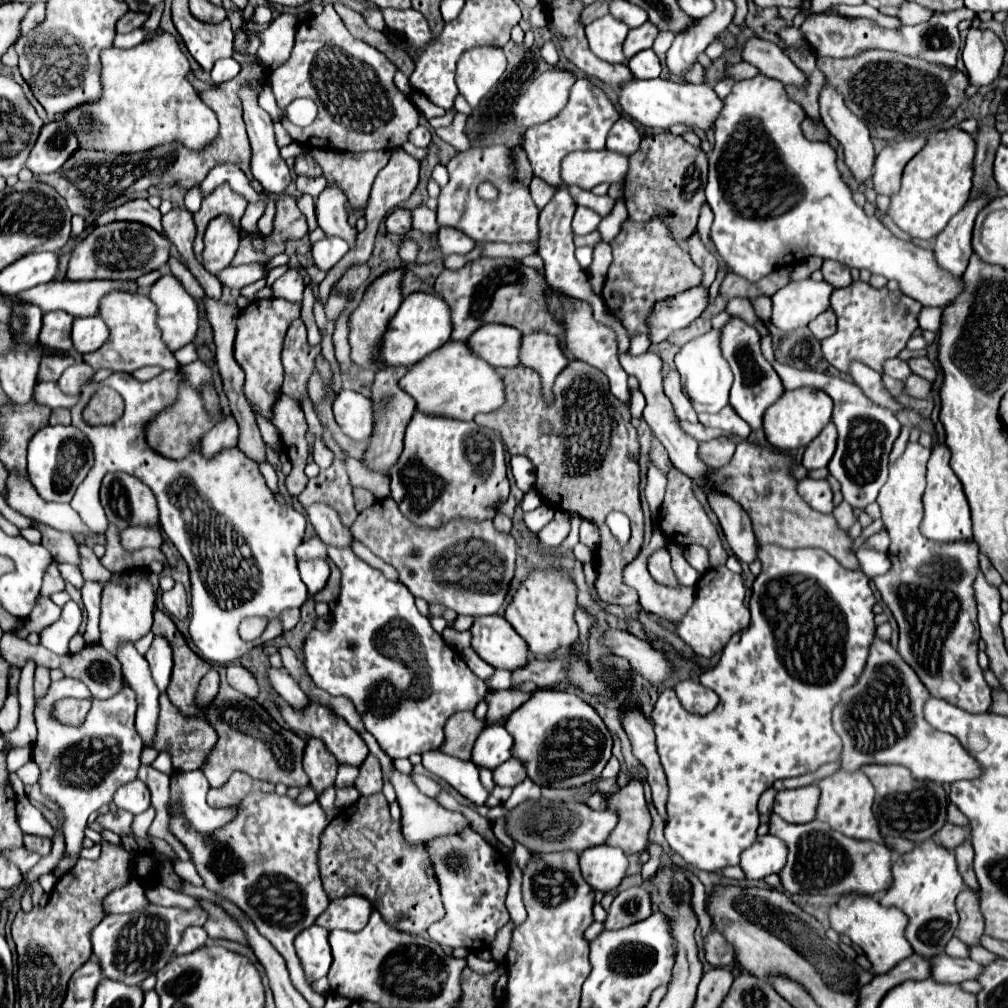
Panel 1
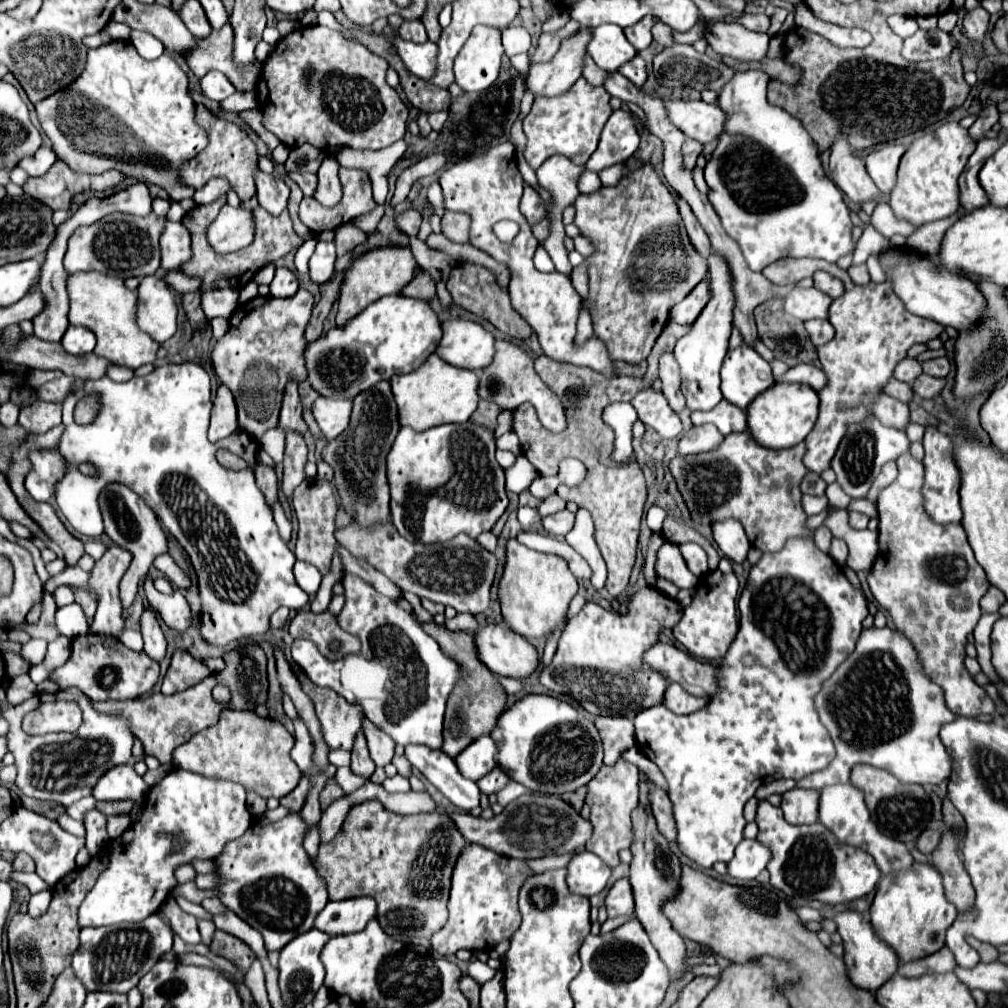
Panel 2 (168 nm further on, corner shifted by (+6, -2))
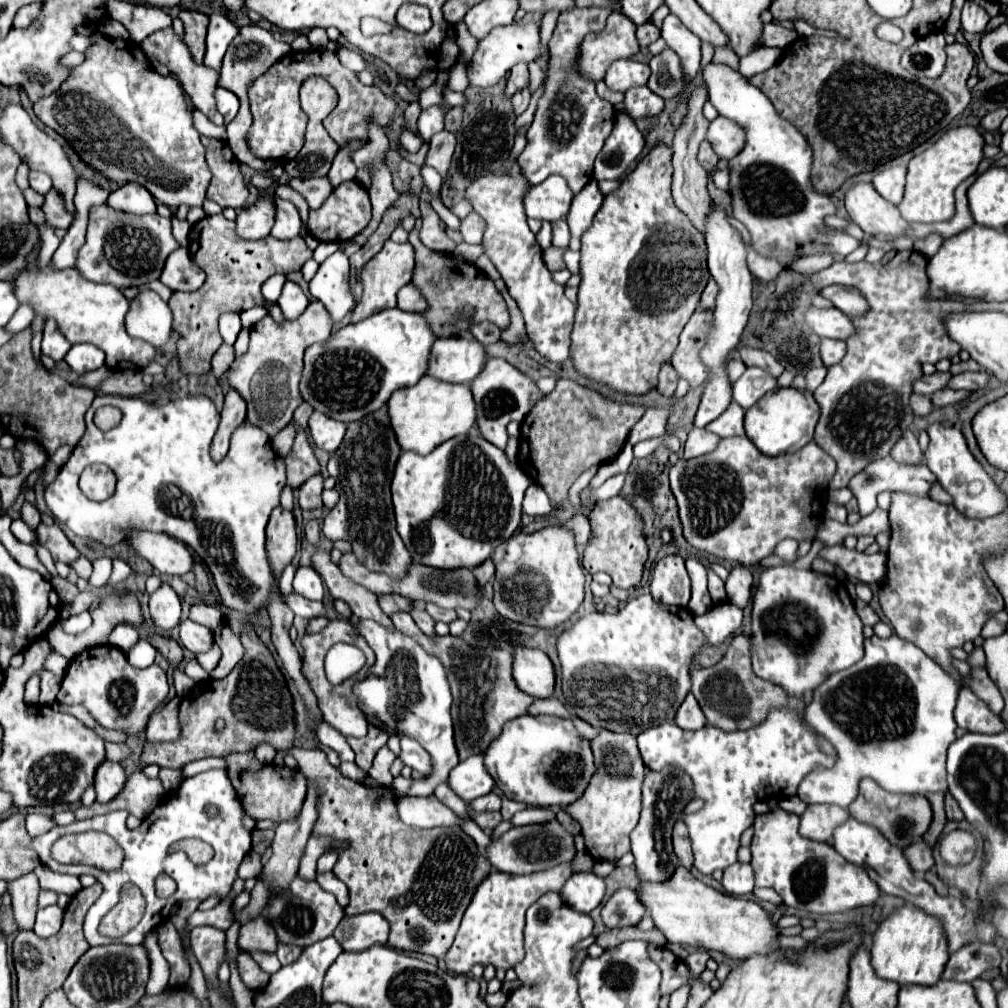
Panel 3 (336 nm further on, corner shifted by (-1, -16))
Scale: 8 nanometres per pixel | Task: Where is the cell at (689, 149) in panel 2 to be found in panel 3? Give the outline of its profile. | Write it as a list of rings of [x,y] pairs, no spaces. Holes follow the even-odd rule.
[[[704,140],[702,144],[700,144],[700,152],[698,152],[698,160],[700,160],[700,164],[702,166],[706,166],[706,170],[708,172],[712,172],[714,168],[716,168],[716,164],[718,164],[718,156],[716,156],[716,152],[712,150],[712,144],[708,144],[708,140]]]

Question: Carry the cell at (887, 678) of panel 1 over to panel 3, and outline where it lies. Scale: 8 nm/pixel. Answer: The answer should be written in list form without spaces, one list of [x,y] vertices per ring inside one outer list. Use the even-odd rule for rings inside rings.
[[[896,634],[890,636],[890,638],[878,638],[878,636],[872,636],[872,638],[866,638],[864,640],[864,658],[860,662],[856,662],[852,668],[848,670],[842,670],[842,672],[836,672],[832,676],[828,676],[828,680],[824,680],[824,684],[820,684],[820,688],[814,690],[814,698],[806,710],[806,720],[808,724],[812,724],[814,730],[818,730],[822,736],[826,736],[834,748],[838,750],[838,760],[832,768],[824,770],[812,770],[808,776],[804,776],[804,780],[800,782],[800,788],[798,788],[798,798],[806,804],[836,804],[836,806],[842,806],[842,808],[848,808],[850,802],[856,798],[856,788],[858,788],[858,782],[862,778],[872,778],[876,784],[880,784],[884,790],[888,792],[900,792],[900,794],[926,794],[926,792],[936,792],[936,790],[946,790],[948,784],[946,784],[946,752],[948,752],[948,746],[956,740],[956,722],[954,722],[954,716],[952,716],[952,710],[956,706],[956,700],[958,700],[958,692],[960,688],[966,686],[970,688],[980,700],[983,700],[994,714],[1000,714],[1002,708],[1004,708],[1004,700],[996,688],[996,684],[990,680],[986,668],[972,668],[968,676],[962,676],[960,682],[956,682],[948,672],[944,672],[944,668],[940,668],[940,664],[936,664],[930,656],[924,654],[924,650],[920,650],[916,644],[912,644],[910,640],[902,640],[898,638]]]

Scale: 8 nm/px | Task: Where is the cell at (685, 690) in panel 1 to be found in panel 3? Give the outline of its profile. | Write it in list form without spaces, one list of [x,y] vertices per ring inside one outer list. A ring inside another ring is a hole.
[[[692,694],[686,696],[682,706],[676,712],[676,724],[684,730],[700,730],[706,726],[706,718]]]

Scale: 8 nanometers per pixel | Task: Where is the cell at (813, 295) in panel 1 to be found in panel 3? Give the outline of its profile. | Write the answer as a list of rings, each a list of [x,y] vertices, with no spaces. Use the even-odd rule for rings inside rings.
[[[810,308],[806,312],[806,322],[822,338],[848,340],[854,332],[852,320],[838,308]]]

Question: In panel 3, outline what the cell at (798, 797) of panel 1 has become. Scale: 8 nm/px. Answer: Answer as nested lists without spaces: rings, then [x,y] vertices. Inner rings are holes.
[[[812,804],[800,816],[800,834],[816,842],[830,842],[834,828],[848,820],[848,810],[828,804]]]

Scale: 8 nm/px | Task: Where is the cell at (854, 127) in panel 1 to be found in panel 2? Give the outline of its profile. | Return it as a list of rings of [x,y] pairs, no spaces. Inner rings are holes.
[[[837,136],[831,146],[831,180],[847,198],[861,204],[879,194],[877,186],[865,170],[865,162],[855,154],[845,136]]]

